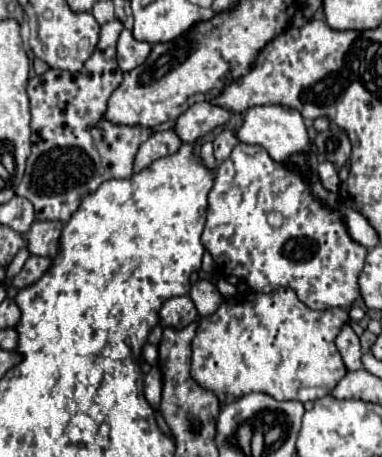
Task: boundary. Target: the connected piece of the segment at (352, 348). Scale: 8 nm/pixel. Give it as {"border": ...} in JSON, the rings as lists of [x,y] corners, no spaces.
{"border":[[[346,321],[338,333],[338,339],[336,339],[336,347],[348,367],[348,371],[356,371],[356,369],[362,369],[362,349],[360,349],[360,339],[356,337],[356,333],[352,331],[350,323]]]}

